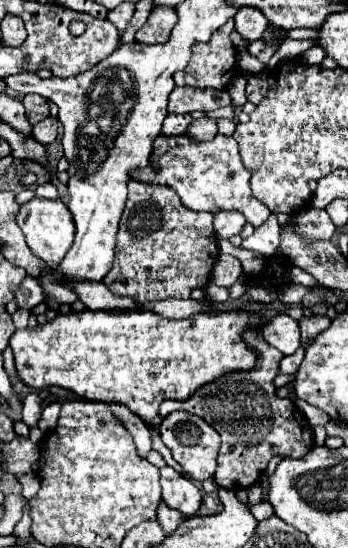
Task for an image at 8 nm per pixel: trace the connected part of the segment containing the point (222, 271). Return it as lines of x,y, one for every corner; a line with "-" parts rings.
219,255
219,259
215,261
213,267
213,275
211,281
221,285
221,287
231,287
239,277
241,277
241,263
237,257
233,255

